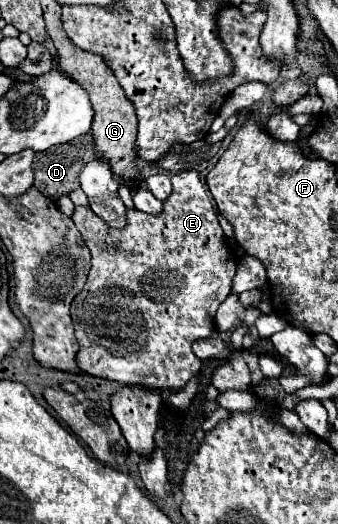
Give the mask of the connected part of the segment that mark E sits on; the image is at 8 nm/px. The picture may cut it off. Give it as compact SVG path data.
M196 171L178 173L178 175L172 177L172 185L174 185L172 195L164 201L164 211L160 215L148 215L148 213L142 213L142 211L136 211L136 209L128 209L128 225L122 227L122 229L110 229L90 209L76 207L76 211L74 211L72 221L78 227L82 239L84 239L84 243L90 249L90 255L92 255L92 267L90 267L86 285L84 285L84 289L72 301L72 321L74 321L74 329L76 329L76 339L80 343L78 365L88 375L110 379L110 381L118 381L118 383L126 383L126 385L140 383L140 385L152 387L152 389L172 389L172 391L178 391L178 389L184 389L186 383L194 375L200 373L202 361L192 353L192 343L198 341L198 339L202 339L202 337L210 337L210 333L216 329L214 315L216 315L216 309L220 307L220 303L232 291L232 279L236 275L238 263L236 263L236 257L230 255L230 249L226 247L226 237L222 233L222 227L218 225L218 217L216 217L214 205L210 201L208 191L204 189L198 173Z

